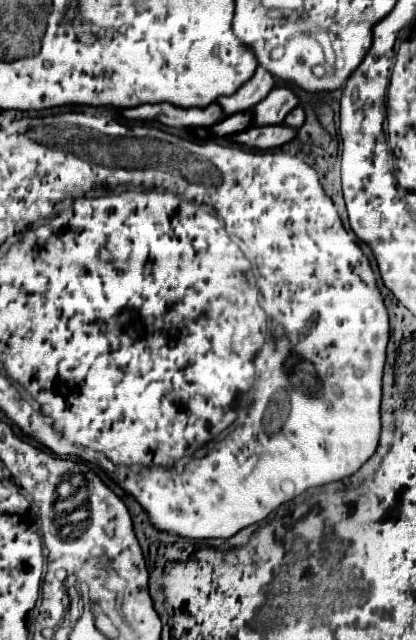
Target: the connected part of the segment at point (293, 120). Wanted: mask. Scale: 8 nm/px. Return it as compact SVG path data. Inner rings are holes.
M295 107L295 109L285 117L285 125L295 127L295 129L299 129L299 127L303 125L303 121L305 121L305 113L303 113L301 107Z

